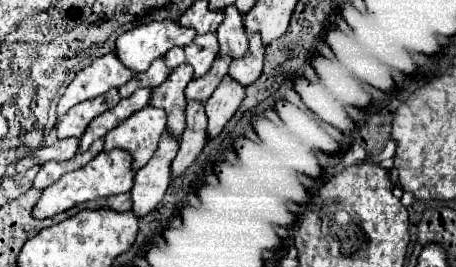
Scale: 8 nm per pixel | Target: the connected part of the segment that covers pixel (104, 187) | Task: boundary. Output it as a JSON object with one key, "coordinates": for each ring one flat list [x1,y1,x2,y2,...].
{"coordinates":[[110,150,110,152,100,152,94,160,90,160,86,166,82,166,80,170,74,170,72,174,62,176,56,184,48,186,40,200,36,202,32,216,42,220,42,218,52,218,60,212,66,212,78,204,84,204,88,200,94,198,108,198,108,196,118,196,124,192,130,192,132,188,132,180,134,180,134,172,130,170,130,156,124,150]]}

